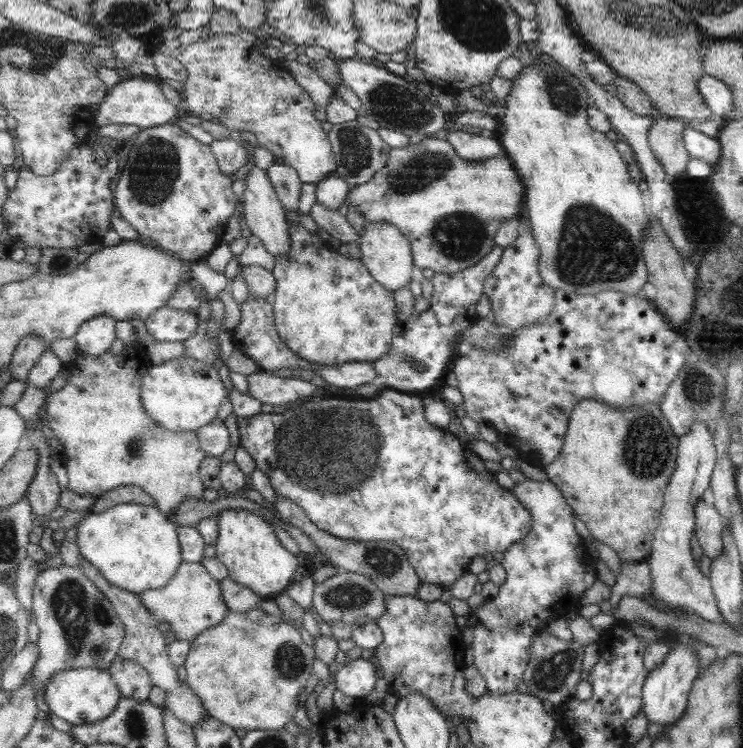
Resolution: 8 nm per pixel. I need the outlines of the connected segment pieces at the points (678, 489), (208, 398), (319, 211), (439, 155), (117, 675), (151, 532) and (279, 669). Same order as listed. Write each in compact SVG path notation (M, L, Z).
M695 421L689 431L678 436L675 470L669 476L660 508L658 525L653 531L649 555L644 559L648 564L651 579L650 593L653 602L662 602L669 610L681 607L695 613L703 620L722 622L717 603L707 576L696 567L689 551L689 539L694 530L694 508L703 493L709 489L709 478L715 468L716 452L712 434L707 422Z
M184 355L153 365L142 378L142 403L150 417L173 432L198 431L217 419L219 406L228 398L217 364Z
M319 202L312 205L310 216L319 227L325 229L330 236L339 239L343 245L348 242L359 242L362 237L361 232L357 232L347 222L343 212L331 210Z
M438 135L403 148L392 148L383 169L369 182L351 187L343 210L348 206L360 211L367 223L392 222L397 226L410 240L414 264L419 269L431 269L434 274L453 274L477 265L494 250L496 230L503 221L521 218L521 208L526 206L526 185L514 161L506 154L485 160L465 160L451 142Z
M117 656L109 671L118 684L122 696L130 696L137 700L148 700L154 687L151 673L138 662Z
M119 504L87 516L78 531L80 554L90 560L110 583L138 595L166 587L185 562L178 525L157 506Z
M255 608L245 613L230 612L219 626L203 631L192 643L184 664L185 681L195 694L200 695L210 716L233 729L240 728L247 732L279 730L293 722L299 708L299 696L311 678L311 666L315 658L316 649L305 644L299 630L293 624L283 622L279 616Z

